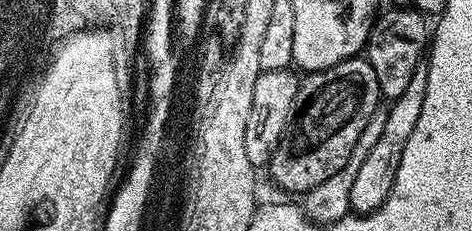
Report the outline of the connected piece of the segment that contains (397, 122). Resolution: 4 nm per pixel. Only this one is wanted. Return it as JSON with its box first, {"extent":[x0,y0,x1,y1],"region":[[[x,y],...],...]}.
{"extent":[349,65,427,215],"region":[[[419,65],[413,71],[413,79],[405,92],[390,102],[385,119],[385,128],[381,131],[376,145],[369,147],[369,155],[361,162],[353,188],[349,191],[351,213],[366,215],[377,211],[389,199],[389,191],[393,191],[393,179],[397,179],[397,167],[401,167],[401,155],[405,155],[405,143],[409,143],[409,135],[413,135],[413,127],[417,127],[417,118],[421,116],[421,106],[425,104],[427,90],[427,66]]]}

